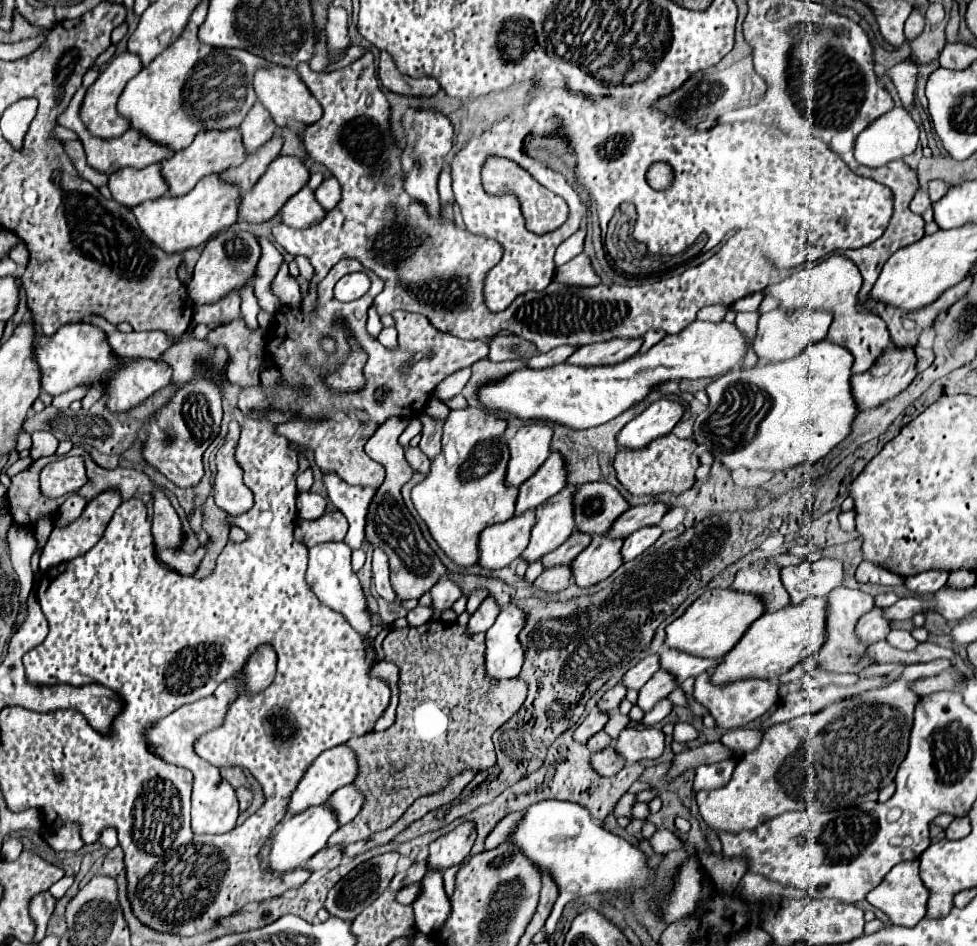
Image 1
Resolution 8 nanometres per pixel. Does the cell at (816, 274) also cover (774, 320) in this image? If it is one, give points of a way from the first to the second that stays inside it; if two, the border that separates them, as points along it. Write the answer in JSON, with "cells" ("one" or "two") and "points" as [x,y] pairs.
{"cells":"two","points":[[779,309],[788,311],[788,314],[796,314],[803,309],[810,308],[812,310],[831,312],[832,323],[826,340]]}

